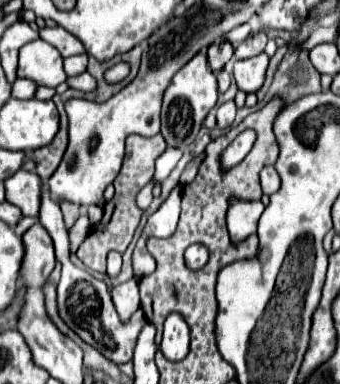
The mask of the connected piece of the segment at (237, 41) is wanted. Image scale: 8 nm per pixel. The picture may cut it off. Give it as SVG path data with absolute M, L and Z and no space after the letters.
M245 23L245 25L239 25L239 27L235 27L233 31L229 31L223 39L225 39L227 43L231 43L233 47L237 47L237 45L241 45L241 43L247 39L249 33L251 33L251 27L249 27L249 23Z

